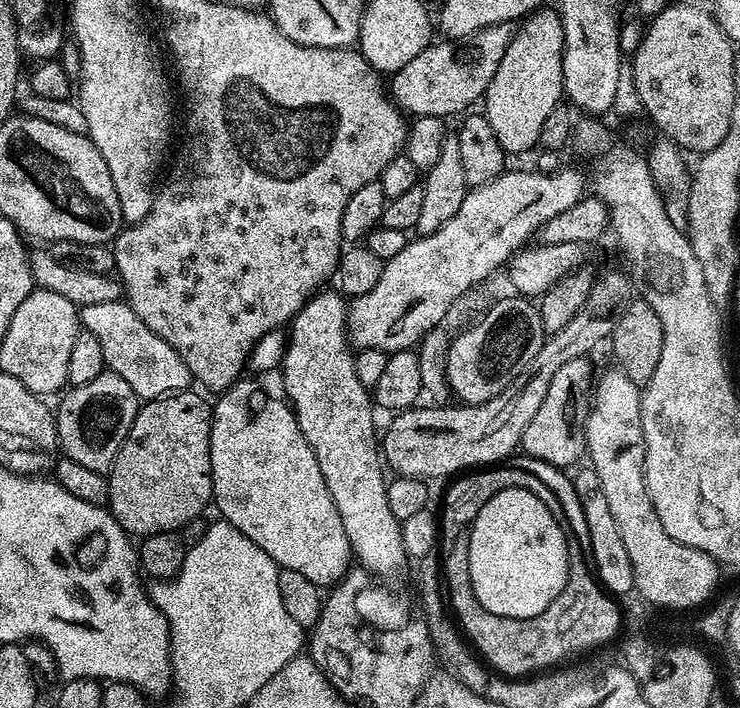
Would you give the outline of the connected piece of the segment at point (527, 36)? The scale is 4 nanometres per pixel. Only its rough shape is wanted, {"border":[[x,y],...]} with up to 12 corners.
{"border":[[559,11],[517,27],[482,97],[508,154],[564,96]]}

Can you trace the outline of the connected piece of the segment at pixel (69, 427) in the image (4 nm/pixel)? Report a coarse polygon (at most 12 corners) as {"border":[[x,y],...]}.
{"border":[[118,374],[69,387],[59,451],[111,472],[138,397]]}

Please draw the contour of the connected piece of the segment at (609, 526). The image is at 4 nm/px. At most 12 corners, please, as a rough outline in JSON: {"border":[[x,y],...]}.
{"border":[[591,466],[573,478],[601,588],[616,598],[636,583],[602,482]]}

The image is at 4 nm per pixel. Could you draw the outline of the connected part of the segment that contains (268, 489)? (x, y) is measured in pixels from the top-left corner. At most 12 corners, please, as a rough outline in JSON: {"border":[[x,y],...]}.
{"border":[[219,393],[212,504],[318,586],[353,559],[295,411]]}

